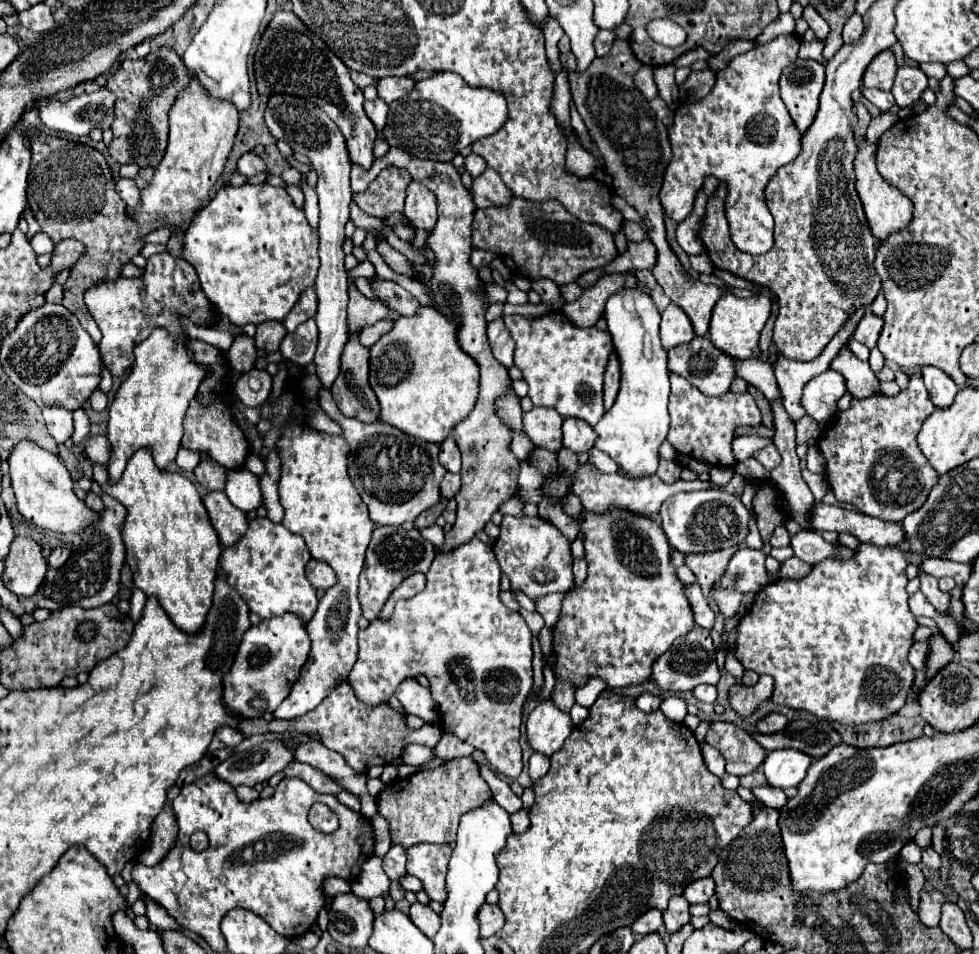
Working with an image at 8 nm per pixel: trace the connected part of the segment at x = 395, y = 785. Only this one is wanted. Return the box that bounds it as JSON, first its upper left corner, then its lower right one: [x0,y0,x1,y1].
[377,757,491,847]

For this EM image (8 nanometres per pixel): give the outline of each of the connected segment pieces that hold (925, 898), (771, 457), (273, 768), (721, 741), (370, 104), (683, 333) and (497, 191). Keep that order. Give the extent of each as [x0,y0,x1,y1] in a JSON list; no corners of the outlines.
[[919,891,945,927],[753,443,781,471],[215,741,295,787],[705,723,765,775],[365,97,387,133],[661,303,695,349],[473,169,513,207]]

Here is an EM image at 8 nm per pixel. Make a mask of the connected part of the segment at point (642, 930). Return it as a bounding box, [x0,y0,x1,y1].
[631,909,663,937]

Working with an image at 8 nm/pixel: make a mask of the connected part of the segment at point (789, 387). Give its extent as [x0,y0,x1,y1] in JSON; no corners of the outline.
[775,309,865,421]

